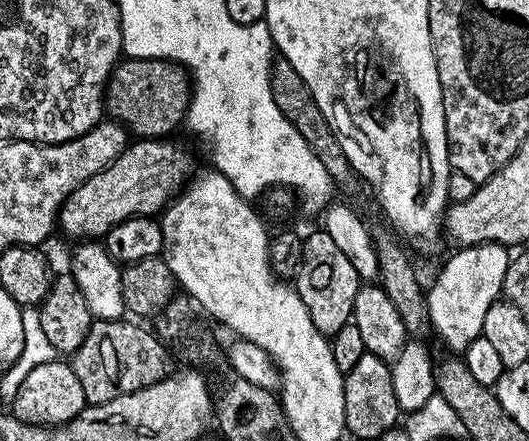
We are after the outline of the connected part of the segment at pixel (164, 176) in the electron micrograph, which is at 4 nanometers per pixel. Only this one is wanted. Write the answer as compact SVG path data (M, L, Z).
M146 138L133 141L125 146L122 153L110 165L102 168L86 184L82 184L64 202L58 215L59 229L64 229L75 240L100 240L110 232L112 226L118 225L127 218L146 218L156 216L164 207L180 193L182 187L189 181L192 170L192 158L179 146L176 140L162 138Z

